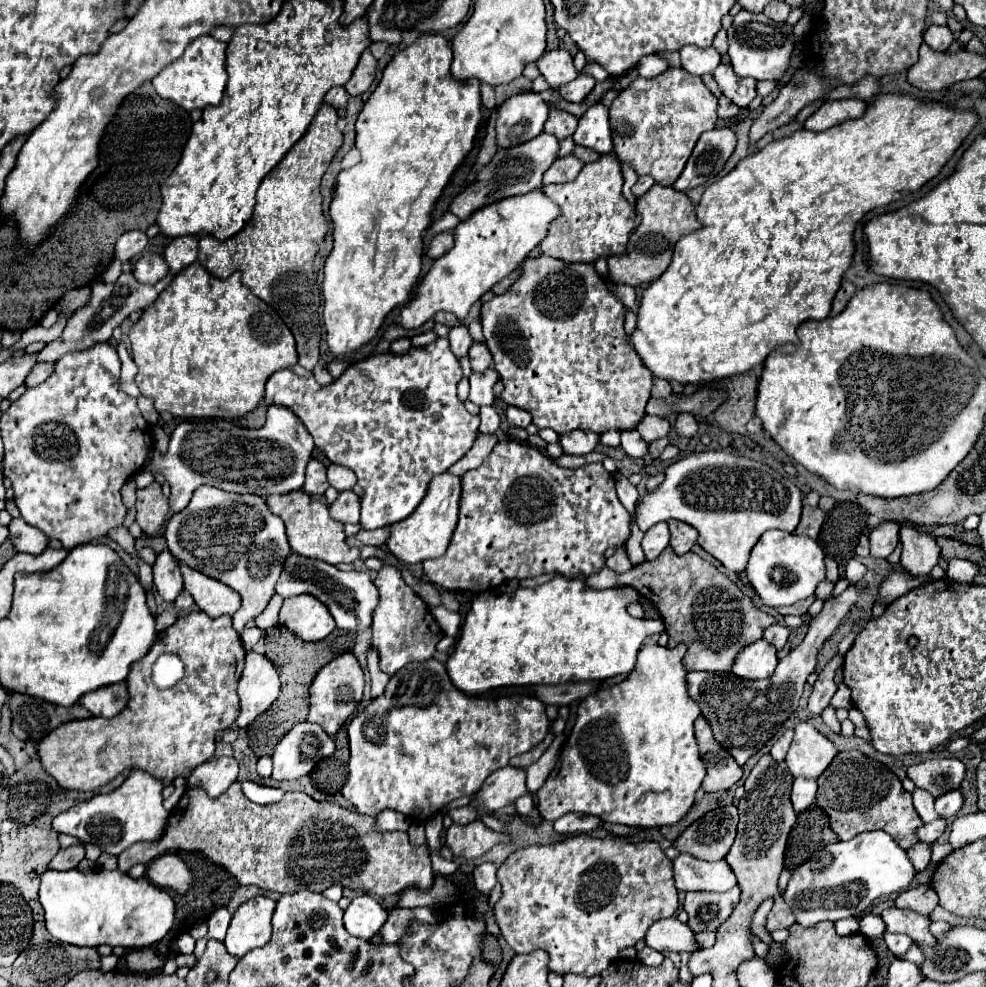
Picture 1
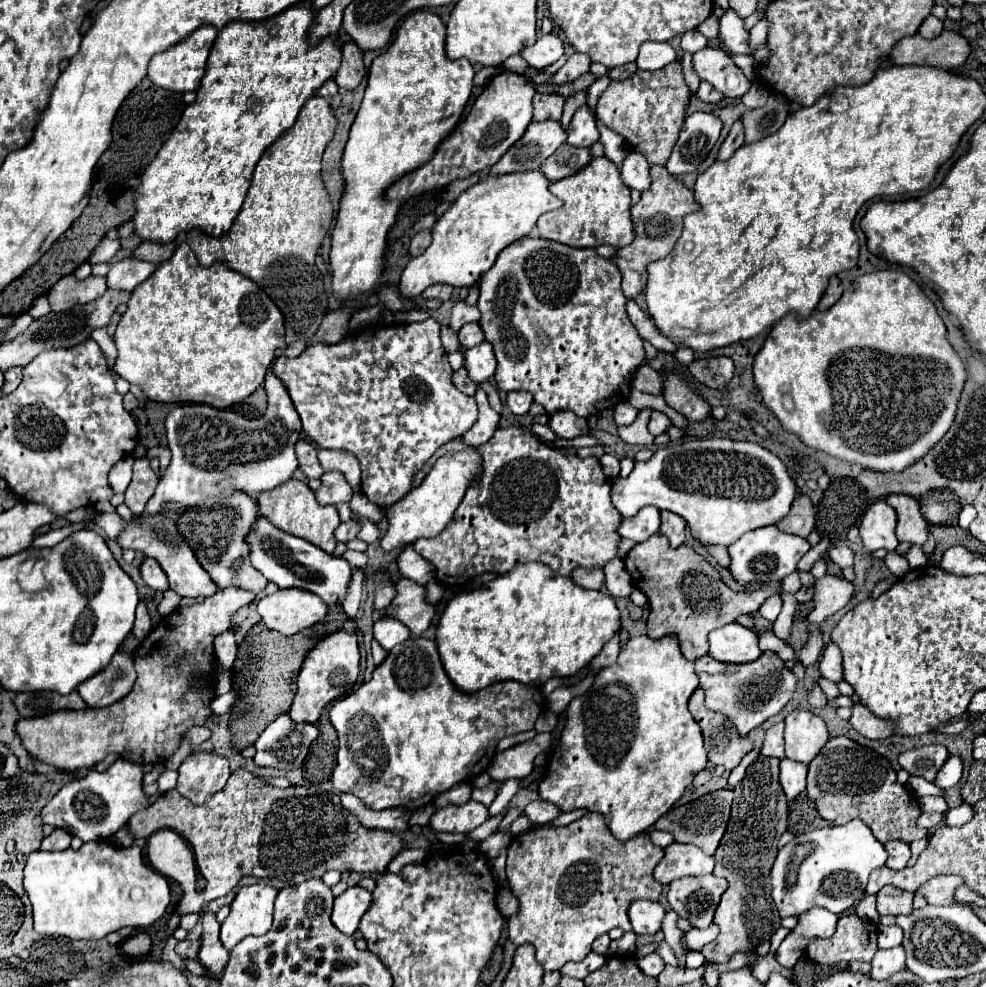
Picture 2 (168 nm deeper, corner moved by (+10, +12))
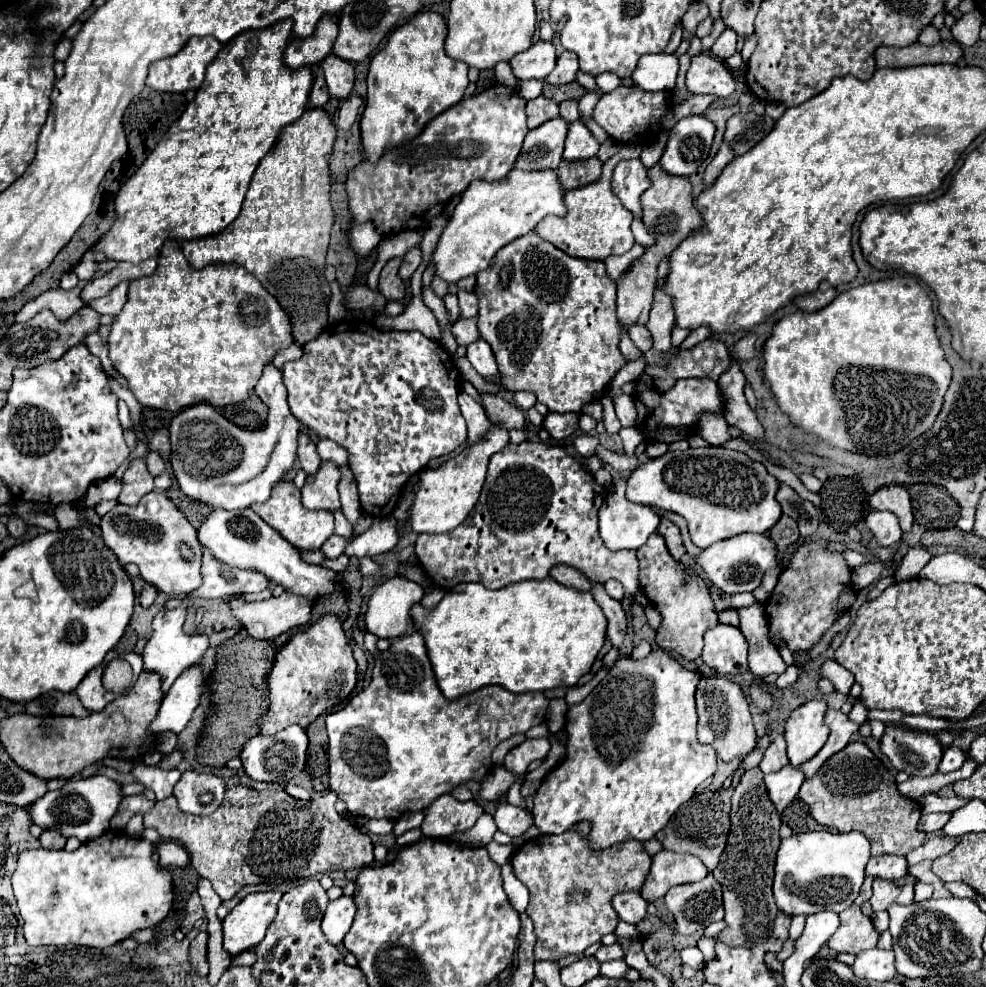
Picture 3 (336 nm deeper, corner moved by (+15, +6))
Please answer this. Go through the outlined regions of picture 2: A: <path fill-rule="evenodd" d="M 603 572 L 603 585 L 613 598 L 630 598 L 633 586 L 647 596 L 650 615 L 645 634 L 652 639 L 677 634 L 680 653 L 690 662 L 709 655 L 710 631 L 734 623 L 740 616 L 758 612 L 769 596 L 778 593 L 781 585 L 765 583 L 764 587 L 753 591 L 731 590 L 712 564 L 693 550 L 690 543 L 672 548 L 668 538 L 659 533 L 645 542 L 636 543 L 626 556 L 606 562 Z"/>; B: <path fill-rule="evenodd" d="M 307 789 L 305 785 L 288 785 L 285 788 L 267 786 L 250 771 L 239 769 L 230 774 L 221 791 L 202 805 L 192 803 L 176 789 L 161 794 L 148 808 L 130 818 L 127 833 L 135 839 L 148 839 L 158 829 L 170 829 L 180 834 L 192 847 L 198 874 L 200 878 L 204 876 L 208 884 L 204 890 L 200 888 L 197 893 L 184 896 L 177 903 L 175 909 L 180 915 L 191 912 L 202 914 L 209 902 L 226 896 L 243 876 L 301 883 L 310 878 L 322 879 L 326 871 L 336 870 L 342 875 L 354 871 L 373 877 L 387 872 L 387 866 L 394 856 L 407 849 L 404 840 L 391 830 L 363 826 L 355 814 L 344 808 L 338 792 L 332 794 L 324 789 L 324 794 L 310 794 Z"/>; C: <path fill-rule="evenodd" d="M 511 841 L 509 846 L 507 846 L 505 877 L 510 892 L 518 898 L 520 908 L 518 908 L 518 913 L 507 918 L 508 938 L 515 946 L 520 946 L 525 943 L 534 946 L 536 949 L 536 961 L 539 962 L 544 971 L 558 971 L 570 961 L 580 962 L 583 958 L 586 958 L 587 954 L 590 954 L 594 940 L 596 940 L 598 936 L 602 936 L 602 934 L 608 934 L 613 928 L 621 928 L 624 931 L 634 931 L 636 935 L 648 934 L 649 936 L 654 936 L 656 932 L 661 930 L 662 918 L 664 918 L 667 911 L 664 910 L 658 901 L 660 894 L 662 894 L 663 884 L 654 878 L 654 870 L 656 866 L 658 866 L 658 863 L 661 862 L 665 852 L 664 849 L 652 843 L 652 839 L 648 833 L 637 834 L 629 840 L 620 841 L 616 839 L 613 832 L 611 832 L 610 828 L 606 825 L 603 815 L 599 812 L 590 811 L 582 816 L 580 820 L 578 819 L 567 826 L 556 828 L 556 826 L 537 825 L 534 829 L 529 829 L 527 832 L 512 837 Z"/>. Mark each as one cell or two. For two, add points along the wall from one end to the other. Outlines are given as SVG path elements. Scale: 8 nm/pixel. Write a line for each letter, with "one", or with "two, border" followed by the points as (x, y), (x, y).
A: two, border (623, 557), (624, 567), (633, 585)
B: one
C: two, border (658, 902), (639, 898), (629, 905), (627, 915), (633, 930)

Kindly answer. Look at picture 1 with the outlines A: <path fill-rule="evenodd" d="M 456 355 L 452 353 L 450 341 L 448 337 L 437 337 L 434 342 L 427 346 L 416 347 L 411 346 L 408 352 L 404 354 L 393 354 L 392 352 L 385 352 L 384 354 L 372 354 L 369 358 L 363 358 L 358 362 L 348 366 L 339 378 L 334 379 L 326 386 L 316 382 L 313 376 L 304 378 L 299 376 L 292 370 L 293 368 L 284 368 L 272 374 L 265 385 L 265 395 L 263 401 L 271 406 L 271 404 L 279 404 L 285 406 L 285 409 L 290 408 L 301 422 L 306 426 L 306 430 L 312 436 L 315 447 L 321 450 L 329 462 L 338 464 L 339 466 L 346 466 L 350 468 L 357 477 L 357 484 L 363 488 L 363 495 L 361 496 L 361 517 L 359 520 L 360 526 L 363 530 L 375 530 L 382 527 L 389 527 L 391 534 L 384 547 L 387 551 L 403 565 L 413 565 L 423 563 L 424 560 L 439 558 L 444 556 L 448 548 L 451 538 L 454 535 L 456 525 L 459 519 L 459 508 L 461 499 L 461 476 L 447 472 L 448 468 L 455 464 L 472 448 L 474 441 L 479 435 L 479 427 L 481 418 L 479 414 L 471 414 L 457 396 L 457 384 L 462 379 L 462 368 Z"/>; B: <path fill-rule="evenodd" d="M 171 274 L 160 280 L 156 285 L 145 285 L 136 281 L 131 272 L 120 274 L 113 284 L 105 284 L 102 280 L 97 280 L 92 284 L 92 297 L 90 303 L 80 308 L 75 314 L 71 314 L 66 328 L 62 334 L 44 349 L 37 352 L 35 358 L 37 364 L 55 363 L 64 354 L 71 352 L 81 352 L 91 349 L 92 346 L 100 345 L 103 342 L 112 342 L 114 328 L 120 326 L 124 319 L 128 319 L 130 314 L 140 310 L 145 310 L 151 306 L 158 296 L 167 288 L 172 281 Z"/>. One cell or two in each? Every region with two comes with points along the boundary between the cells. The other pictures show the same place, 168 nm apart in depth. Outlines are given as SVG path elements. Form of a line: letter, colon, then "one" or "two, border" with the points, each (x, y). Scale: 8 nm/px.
A: two, border (446, 471), (438, 473), (430, 481), (422, 500), (413, 512), (392, 523), (389, 527)
B: one

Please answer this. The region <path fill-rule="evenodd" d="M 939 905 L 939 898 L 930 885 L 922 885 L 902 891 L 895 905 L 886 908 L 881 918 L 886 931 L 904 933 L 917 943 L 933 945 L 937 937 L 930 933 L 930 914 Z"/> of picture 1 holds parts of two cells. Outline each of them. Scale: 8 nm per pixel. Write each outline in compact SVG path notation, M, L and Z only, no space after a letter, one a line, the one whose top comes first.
M922 885L911 890L902 891L895 899L895 906L899 908L910 908L918 914L930 916L932 910L939 905L939 898L930 885Z
M892 906L882 912L881 918L884 920L886 931L892 933L904 933L917 943L933 945L937 937L930 933L930 918L923 914L918 914L910 908L899 908Z

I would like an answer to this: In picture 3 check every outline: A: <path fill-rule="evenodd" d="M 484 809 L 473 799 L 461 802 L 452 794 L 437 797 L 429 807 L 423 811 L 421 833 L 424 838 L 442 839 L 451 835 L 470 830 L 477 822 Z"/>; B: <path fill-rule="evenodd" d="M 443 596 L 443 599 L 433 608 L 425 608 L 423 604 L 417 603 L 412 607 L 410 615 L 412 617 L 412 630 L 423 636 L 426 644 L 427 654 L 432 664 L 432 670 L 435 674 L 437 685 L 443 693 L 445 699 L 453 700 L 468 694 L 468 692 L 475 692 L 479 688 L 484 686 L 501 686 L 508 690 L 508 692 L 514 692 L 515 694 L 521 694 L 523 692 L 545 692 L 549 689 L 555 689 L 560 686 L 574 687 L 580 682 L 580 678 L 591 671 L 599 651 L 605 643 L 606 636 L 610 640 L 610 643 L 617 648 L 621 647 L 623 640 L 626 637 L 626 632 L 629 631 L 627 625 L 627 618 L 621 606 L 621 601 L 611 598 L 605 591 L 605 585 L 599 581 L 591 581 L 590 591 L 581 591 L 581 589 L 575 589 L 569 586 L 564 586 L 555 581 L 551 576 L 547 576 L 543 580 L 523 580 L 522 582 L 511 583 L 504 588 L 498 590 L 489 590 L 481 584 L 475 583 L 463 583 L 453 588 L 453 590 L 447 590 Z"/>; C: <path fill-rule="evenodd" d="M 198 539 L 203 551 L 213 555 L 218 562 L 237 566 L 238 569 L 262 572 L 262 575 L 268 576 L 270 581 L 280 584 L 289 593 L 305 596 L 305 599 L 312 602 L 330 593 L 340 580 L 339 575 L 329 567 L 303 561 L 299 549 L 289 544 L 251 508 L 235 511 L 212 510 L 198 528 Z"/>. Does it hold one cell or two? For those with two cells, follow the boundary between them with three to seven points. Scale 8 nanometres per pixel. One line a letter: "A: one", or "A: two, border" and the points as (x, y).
A: one
B: two, border (590, 591), (594, 601), (606, 618), (606, 635)
C: one

